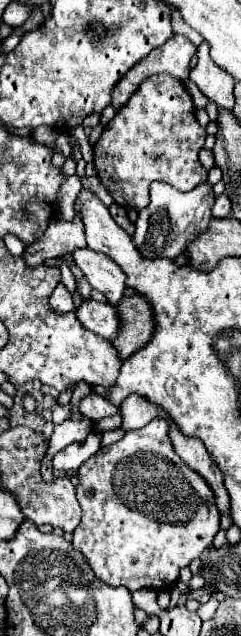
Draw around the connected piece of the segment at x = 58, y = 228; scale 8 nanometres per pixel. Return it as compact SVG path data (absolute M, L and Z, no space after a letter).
M75 212L75 218L71 222L65 222L61 218L51 220L47 226L47 234L39 238L39 242L33 242L25 250L25 260L29 266L43 264L49 258L63 256L67 252L73 252L75 248L83 248L85 244L85 230L83 222L79 218L79 212Z

